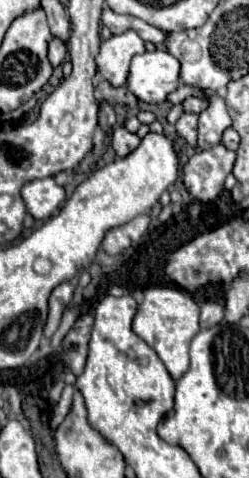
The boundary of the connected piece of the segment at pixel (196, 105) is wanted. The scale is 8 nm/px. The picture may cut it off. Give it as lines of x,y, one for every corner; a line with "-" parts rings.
189,97
189,99
183,101
183,109
185,109
185,111
201,113
203,107
207,107
207,99
201,99
201,97

